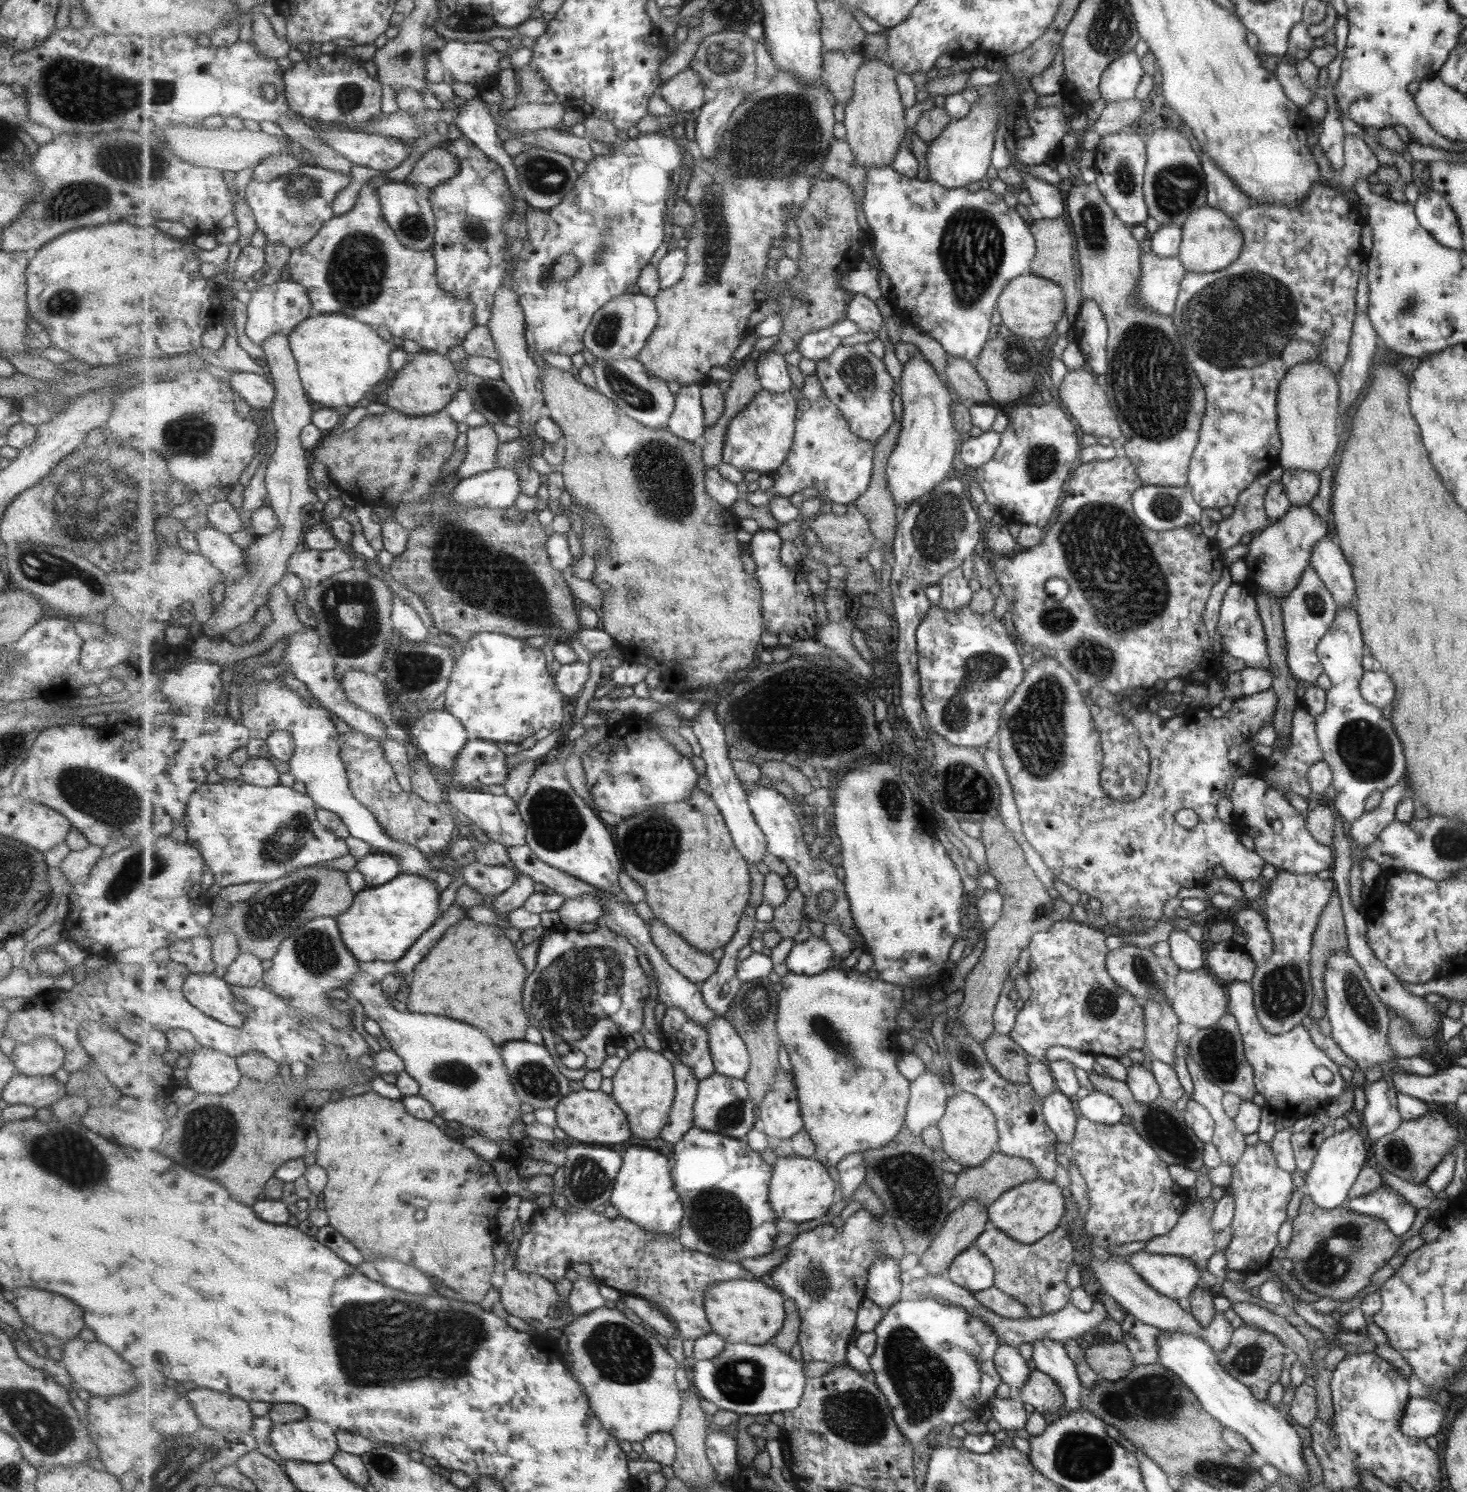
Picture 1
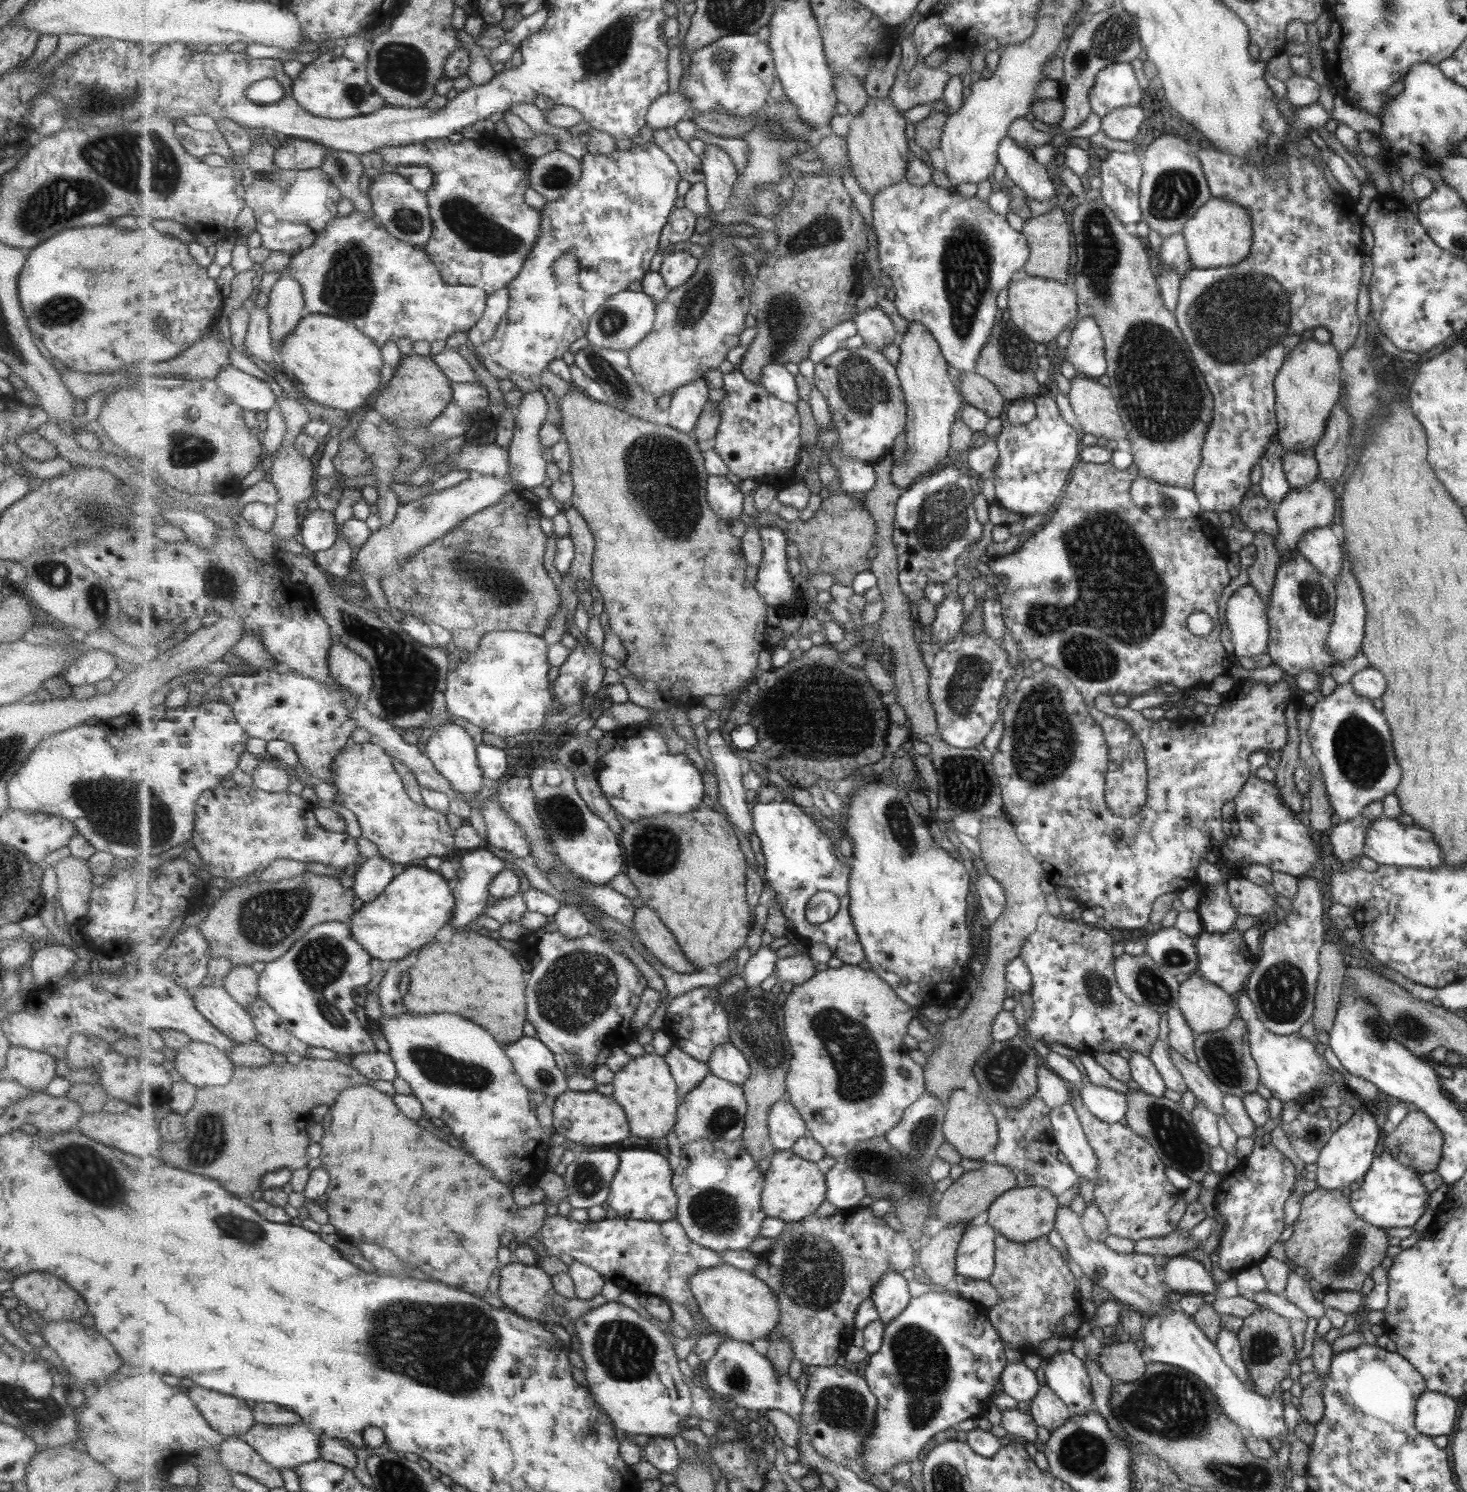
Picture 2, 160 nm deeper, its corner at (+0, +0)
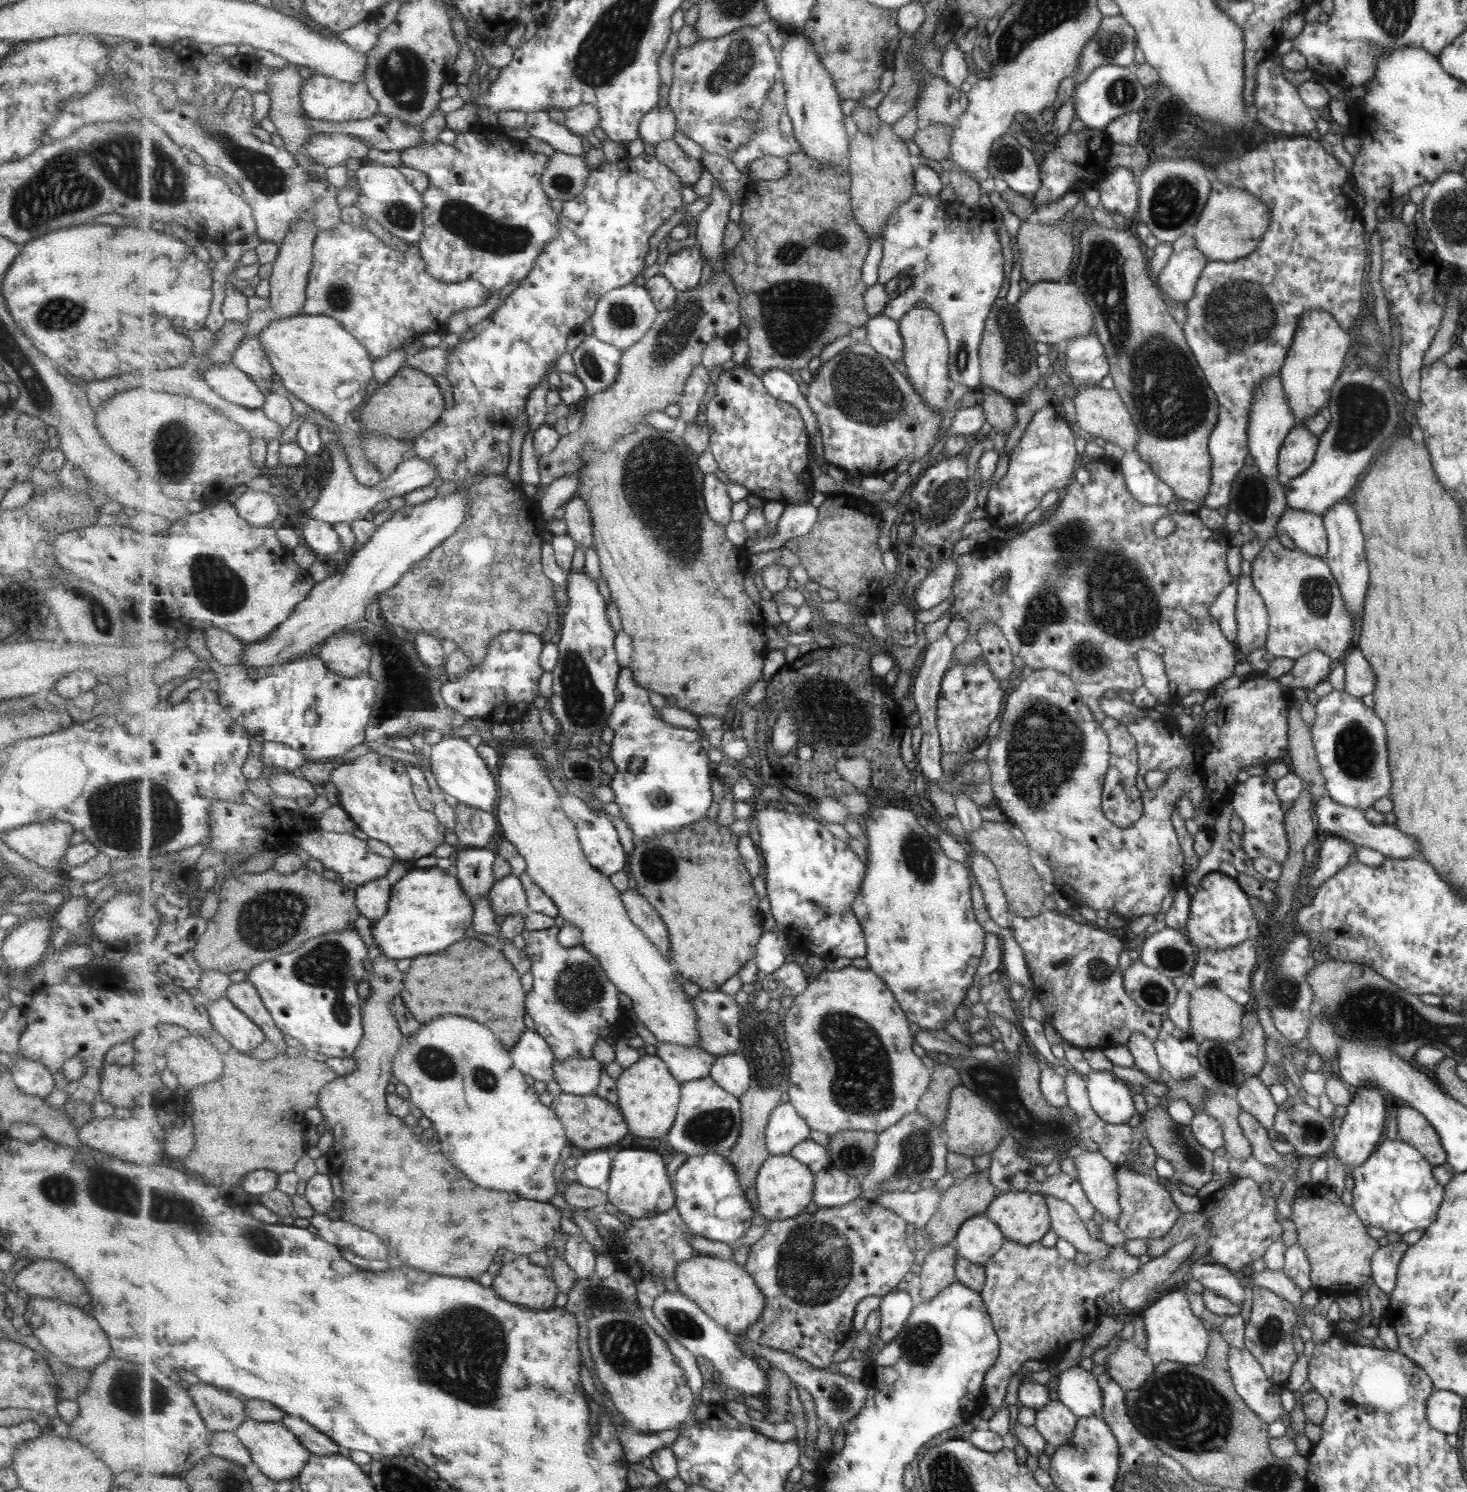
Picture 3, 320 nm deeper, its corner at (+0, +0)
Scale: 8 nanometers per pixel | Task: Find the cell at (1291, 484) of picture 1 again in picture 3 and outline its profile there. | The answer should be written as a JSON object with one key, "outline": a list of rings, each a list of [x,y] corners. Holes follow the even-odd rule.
{"outline":[[[1293,428],[1279,448],[1278,476],[1284,486],[1291,477],[1299,476],[1312,464],[1319,438],[1303,428]]]}

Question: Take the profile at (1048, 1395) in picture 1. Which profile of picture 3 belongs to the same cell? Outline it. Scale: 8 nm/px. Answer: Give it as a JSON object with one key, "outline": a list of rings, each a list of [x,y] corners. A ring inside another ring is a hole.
{"outline":[[[1059,1401],[1048,1402],[1041,1410],[1035,1411],[1032,1426],[1053,1448],[1067,1445],[1071,1441],[1079,1418]]]}

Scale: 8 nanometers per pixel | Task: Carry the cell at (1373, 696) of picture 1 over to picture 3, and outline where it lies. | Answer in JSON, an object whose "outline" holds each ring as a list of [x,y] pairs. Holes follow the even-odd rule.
{"outline":[[[1351,649],[1347,656],[1340,661],[1344,668],[1344,692],[1354,697],[1361,698],[1371,694],[1375,689],[1375,674],[1369,666],[1363,652]]]}

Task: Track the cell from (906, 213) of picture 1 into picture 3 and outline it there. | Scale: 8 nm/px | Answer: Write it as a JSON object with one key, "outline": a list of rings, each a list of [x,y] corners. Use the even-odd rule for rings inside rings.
{"outline":[[[915,193],[899,210],[896,210],[892,217],[888,220],[886,231],[883,236],[883,257],[881,259],[880,266],[880,278],[878,282],[881,284],[887,284],[891,282],[893,278],[901,277],[905,273],[908,273],[910,276],[913,276],[913,282],[911,287],[908,290],[900,294],[898,298],[892,300],[887,308],[884,310],[884,314],[889,318],[895,319],[897,322],[907,314],[909,311],[915,308],[915,305],[919,305],[919,302],[925,301],[929,304],[930,308],[937,311],[937,314],[940,314],[940,317],[943,319],[945,334],[947,335],[947,340],[949,341],[949,379],[953,380],[953,383],[960,384],[967,387],[968,390],[977,390],[980,388],[980,360],[979,360],[979,348],[980,348],[980,338],[984,332],[984,322],[992,310],[992,306],[996,300],[997,292],[1003,284],[1003,268],[1001,268],[1001,246],[997,242],[997,236],[995,236],[995,228],[991,222],[981,222],[979,216],[973,216],[969,212],[969,208],[961,205],[959,202],[945,202],[940,200],[938,196],[924,196],[919,193]]]}

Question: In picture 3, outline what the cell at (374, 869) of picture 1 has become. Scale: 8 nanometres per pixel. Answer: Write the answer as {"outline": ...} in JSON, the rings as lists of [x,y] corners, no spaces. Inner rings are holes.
{"outline":[[[388,877],[368,882],[357,888],[356,904],[359,911],[371,924],[382,920],[389,913],[389,901],[392,898],[391,881]]]}

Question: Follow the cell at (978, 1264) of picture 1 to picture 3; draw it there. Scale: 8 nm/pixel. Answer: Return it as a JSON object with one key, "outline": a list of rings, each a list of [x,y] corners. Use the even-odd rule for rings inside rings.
{"outline":[[[976,1214],[957,1229],[953,1242],[957,1255],[972,1263],[982,1264],[996,1253],[1005,1238],[1003,1232],[986,1214]]]}

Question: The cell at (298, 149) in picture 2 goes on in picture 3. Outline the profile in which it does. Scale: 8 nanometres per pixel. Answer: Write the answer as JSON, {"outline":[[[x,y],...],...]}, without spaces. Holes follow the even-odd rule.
{"outline":[[[314,133],[304,150],[306,155],[328,170],[335,166],[357,165],[371,152],[365,141],[343,133]]]}

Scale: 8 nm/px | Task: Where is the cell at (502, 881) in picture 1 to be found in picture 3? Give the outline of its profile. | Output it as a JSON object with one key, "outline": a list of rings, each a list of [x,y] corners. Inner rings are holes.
{"outline":[[[514,875],[497,880],[488,894],[492,910],[503,916],[525,916],[532,912],[525,892],[524,883]]]}

